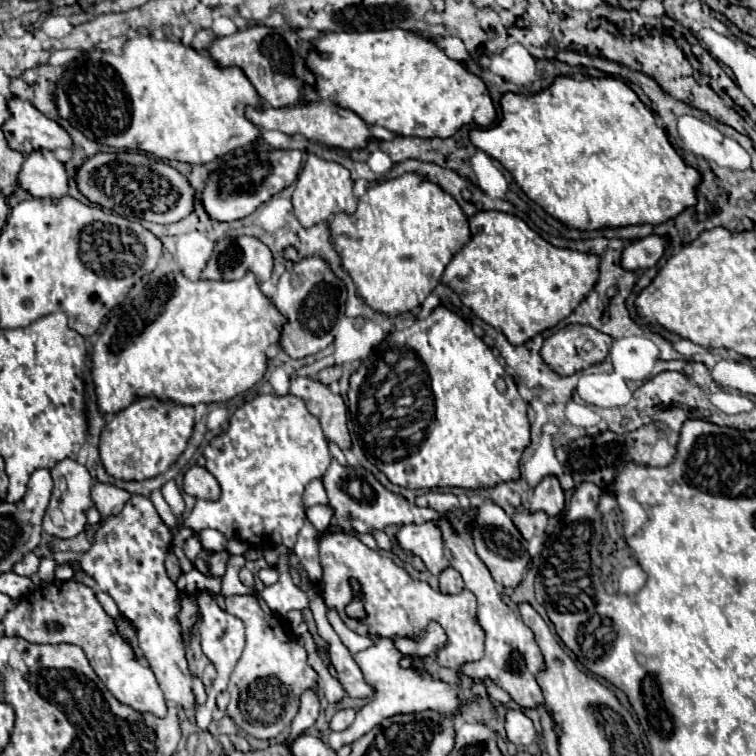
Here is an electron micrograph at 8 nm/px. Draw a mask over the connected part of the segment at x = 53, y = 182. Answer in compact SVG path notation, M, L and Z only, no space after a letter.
M32 150L30 154L24 154L24 162L22 162L22 170L18 172L18 186L22 190L26 190L28 194L36 196L36 198L54 198L60 200L62 196L66 196L66 190L68 190L68 176L64 172L64 164L58 162L54 158L52 152L48 150Z

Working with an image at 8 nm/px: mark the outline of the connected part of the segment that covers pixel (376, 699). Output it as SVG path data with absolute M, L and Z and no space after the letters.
M376 638L376 640L378 642L374 648L366 648L354 656L366 682L372 684L374 696L362 710L358 710L356 720L348 730L330 734L328 744L332 750L340 750L344 744L356 742L358 738L368 734L376 724L380 724L384 718L394 716L394 714L412 714L412 712L422 712L422 710L438 710L444 714L454 714L460 710L458 696L450 684L444 684L432 678L422 678L420 672L416 670L402 670L398 666L398 660L402 658L402 654L392 646L392 640L390 638Z

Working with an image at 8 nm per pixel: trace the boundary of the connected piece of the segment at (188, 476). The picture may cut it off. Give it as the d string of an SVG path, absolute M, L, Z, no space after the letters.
M196 464L184 474L184 492L194 496L194 498L218 500L220 486L218 486L216 478L206 468Z

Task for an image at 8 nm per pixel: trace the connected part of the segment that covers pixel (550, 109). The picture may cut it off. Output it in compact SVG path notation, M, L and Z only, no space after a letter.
M556 76L550 86L524 96L506 92L500 100L502 118L488 128L472 128L470 140L476 148L496 158L530 200L570 228L598 230L606 226L660 224L696 204L700 172L684 164L672 148L666 132L656 124L654 114L614 76L576 80Z

